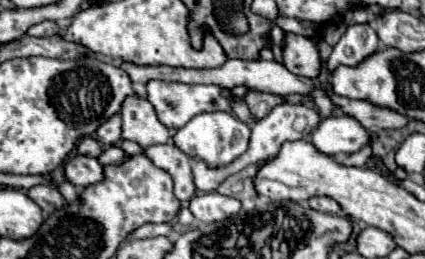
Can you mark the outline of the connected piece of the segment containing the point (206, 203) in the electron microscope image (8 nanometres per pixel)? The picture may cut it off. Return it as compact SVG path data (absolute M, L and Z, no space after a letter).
M216 191L202 193L190 199L190 211L198 221L222 221L240 211L240 201L228 195L220 195Z

